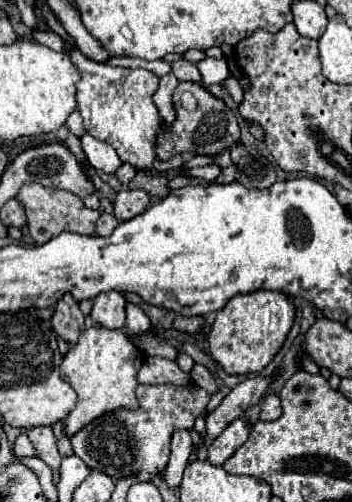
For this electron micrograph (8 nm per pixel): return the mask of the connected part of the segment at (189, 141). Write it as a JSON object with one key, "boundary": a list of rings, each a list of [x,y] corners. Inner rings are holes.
{"boundary":[[[179,83],[179,87],[173,91],[173,107],[177,113],[177,119],[161,131],[157,137],[155,153],[161,161],[169,161],[173,155],[209,155],[215,157],[227,149],[231,149],[239,141],[239,125],[237,117],[225,107],[225,103],[217,97],[213,97],[207,89],[203,89],[199,83]],[[191,93],[195,99],[195,111],[187,111],[181,105],[181,95]]]}

